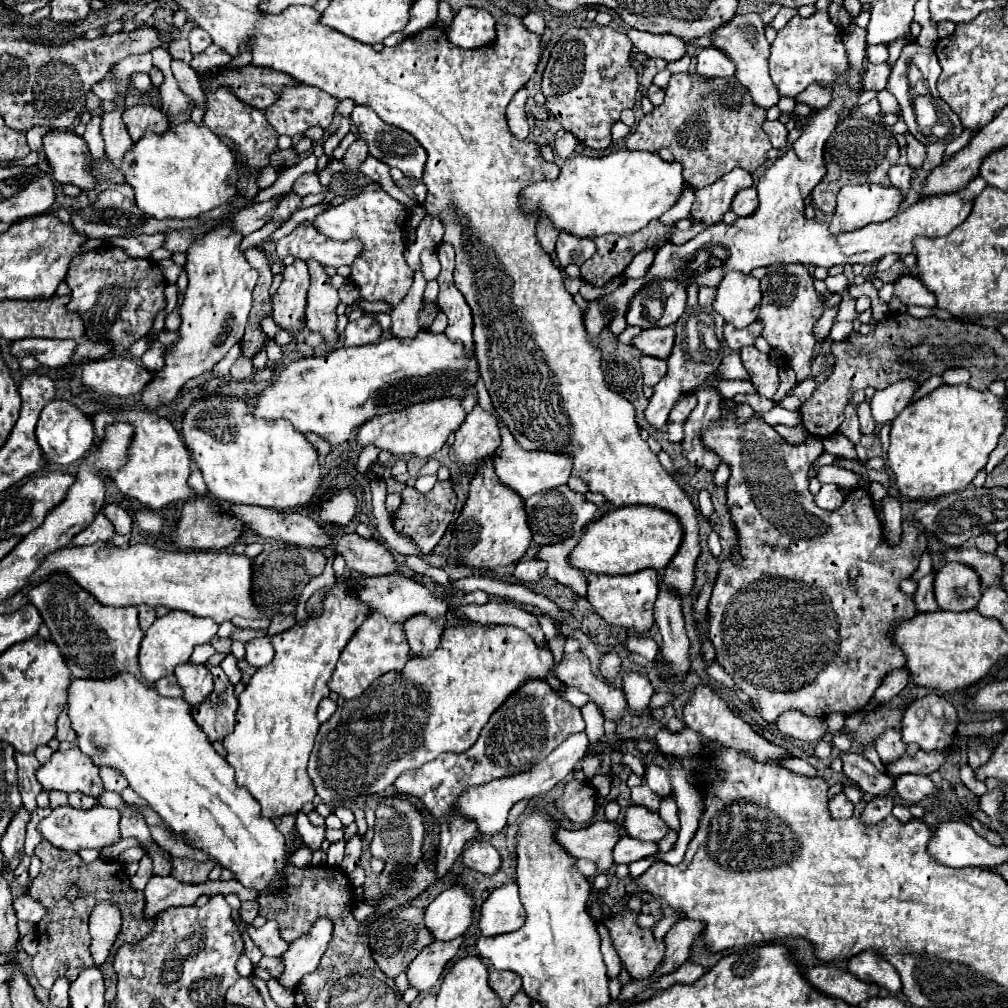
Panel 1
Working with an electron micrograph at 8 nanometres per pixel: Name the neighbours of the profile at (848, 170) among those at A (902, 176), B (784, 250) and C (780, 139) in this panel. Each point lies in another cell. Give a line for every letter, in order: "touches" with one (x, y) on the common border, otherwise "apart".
A: touches (888, 171)
B: touches (824, 160)
C: apart

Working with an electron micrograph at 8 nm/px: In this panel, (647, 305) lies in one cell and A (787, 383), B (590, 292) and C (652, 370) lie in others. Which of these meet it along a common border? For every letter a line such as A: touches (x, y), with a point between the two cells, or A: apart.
A: apart
B: apart
C: apart

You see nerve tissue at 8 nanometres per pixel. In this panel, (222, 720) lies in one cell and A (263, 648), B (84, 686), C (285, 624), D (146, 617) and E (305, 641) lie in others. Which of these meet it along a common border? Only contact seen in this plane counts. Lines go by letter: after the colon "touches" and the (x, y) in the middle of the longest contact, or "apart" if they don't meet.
A: apart
B: touches (199, 726)
C: apart
D: apart
E: touches (234, 719)

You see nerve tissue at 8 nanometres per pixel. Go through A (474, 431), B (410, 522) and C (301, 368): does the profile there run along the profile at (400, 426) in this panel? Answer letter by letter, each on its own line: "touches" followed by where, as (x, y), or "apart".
A: touches (461, 424)
B: apart
C: touches (409, 405)

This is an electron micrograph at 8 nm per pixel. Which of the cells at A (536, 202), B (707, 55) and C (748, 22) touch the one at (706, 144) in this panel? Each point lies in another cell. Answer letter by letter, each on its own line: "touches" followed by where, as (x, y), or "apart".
A: touches (642, 150)
B: touches (713, 77)
C: touches (749, 93)

